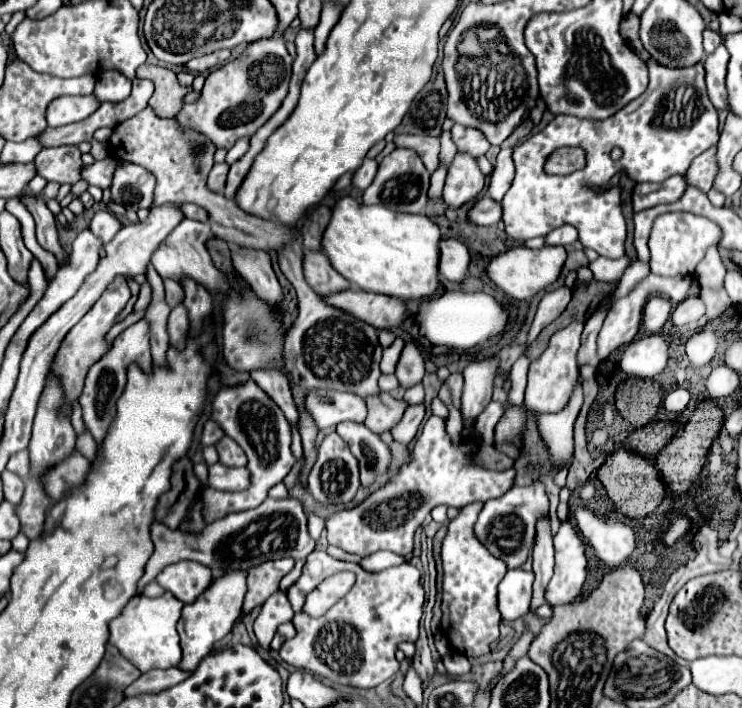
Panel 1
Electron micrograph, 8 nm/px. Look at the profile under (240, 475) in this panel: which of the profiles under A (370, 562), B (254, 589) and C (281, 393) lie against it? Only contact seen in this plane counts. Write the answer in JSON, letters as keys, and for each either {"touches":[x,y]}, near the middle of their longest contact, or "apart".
{"A":"apart","B":"apart","C":"apart"}

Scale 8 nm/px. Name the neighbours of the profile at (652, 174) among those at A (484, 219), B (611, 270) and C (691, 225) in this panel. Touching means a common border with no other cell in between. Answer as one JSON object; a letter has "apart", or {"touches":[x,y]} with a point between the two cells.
{"A":{"touches":[501,211]},"B":{"touches":[609,258]},"C":"apart"}

